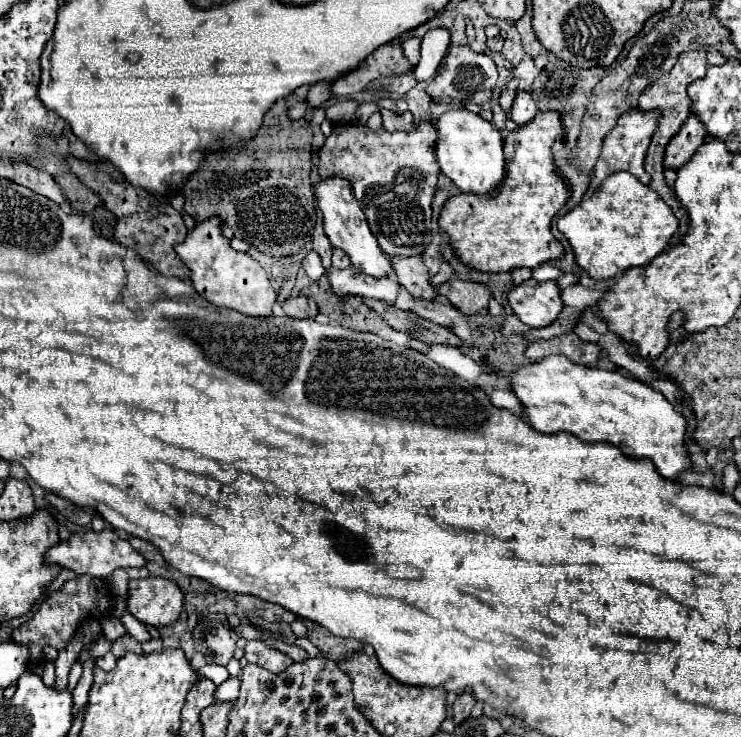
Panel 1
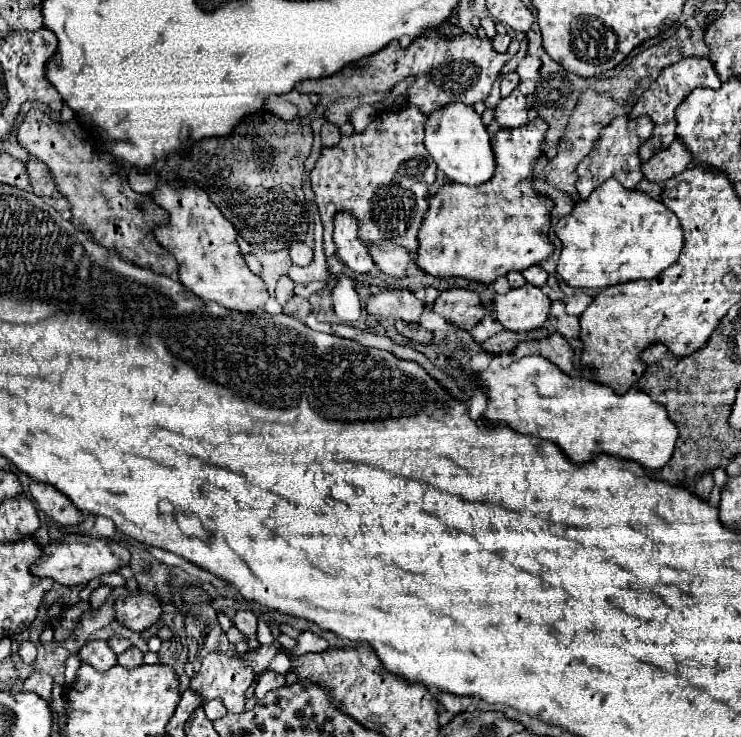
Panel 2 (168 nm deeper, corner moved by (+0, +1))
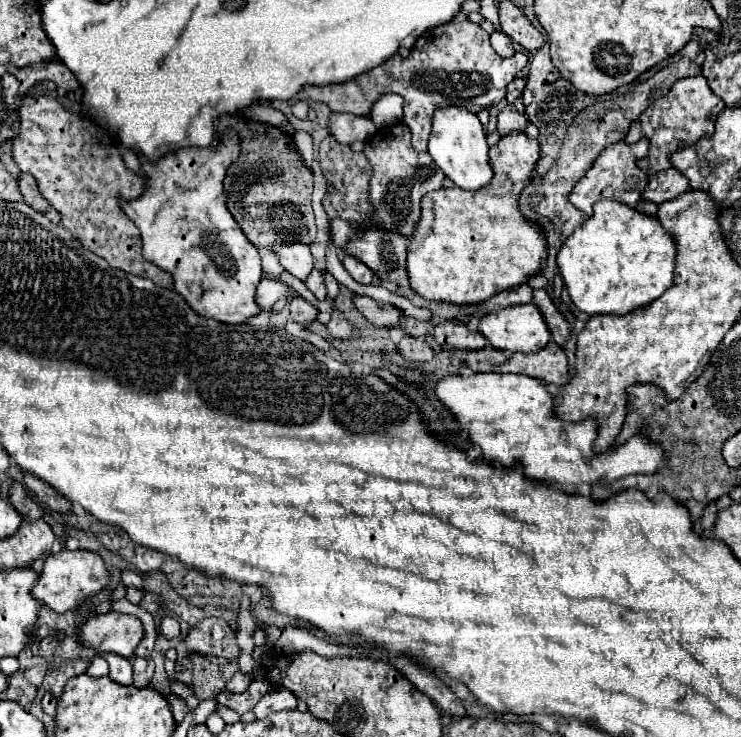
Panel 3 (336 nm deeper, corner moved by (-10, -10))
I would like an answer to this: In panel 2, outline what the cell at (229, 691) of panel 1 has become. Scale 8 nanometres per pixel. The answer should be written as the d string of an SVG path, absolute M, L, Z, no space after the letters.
M214 698L214 700L210 700L210 702L204 704L204 712L206 712L208 720L218 720L220 716L226 716L228 710L226 710L226 706L222 704L220 698Z

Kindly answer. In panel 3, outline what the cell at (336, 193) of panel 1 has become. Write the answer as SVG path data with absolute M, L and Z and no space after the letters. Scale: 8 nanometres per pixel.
M346 255L342 259L342 265L346 267L346 271L350 273L350 277L354 279L354 281L358 281L358 283L362 283L362 285L370 285L372 283L372 277L374 277L374 273L364 265L364 263L360 263L358 259L354 259L354 257L350 257L350 255Z

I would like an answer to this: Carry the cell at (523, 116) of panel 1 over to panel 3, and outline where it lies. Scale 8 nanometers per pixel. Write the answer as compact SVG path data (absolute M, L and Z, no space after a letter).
M516 99L516 103L506 105L498 113L498 133L504 137L512 131L524 131L526 129L526 115L524 115L524 103L522 99Z

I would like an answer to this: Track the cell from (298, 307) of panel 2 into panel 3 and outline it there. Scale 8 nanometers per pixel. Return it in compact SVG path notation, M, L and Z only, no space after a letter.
M294 297L290 301L290 313L292 313L292 319L298 321L298 323L312 323L316 319L316 307L312 303L308 303L306 299L302 297Z

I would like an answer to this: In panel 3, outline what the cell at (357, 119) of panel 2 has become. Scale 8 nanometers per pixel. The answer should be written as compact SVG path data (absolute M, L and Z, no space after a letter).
M332 113L328 119L328 133L330 137L338 139L338 143L354 143L354 141L368 141L374 135L376 127L368 117L358 117L350 113Z

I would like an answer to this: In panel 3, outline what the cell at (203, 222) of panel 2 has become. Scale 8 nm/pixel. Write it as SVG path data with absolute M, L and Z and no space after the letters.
M226 129L224 135L218 135L216 139L218 143L214 143L208 149L198 149L198 147L178 149L166 153L162 159L158 159L158 163L148 161L140 151L136 151L142 171L146 173L144 193L134 201L122 201L120 207L142 233L144 259L156 263L160 269L172 275L174 289L186 299L186 303L202 317L236 325L260 313L254 295L262 277L262 267L260 267L258 249L246 239L246 235L242 235L238 223L234 223L234 217L226 207L226 197L222 189L226 169L240 155L238 133L234 129Z

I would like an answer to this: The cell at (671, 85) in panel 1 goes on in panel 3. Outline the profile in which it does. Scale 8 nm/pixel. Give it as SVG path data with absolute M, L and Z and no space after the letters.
M702 75L686 77L686 79L680 79L678 83L674 83L674 87L670 89L670 93L666 97L652 103L640 115L640 119L630 127L624 141L636 143L646 137L650 141L650 151L646 157L648 171L658 173L658 171L670 167L670 161L668 161L670 153L674 153L682 147L690 147L702 137L710 137L714 133L716 117L722 109L724 109L724 103L710 91L710 87L706 87L706 79Z

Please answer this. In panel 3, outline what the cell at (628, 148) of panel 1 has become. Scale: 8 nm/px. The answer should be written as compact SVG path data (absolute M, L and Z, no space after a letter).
M640 139L638 143L634 145L628 145L624 141L618 141L614 143L612 147L606 147L592 163L590 171L586 171L586 175L576 183L574 191L570 191L568 199L570 203L574 203L574 207L578 207L580 211L584 211L586 215L592 215L592 207L596 201L600 199L612 199L612 201L620 201L628 207L636 207L636 203L640 201L640 195L642 195L642 189L646 187L648 183L648 177L644 171L640 171L636 167L636 161L640 157L646 157L648 155L648 139Z

